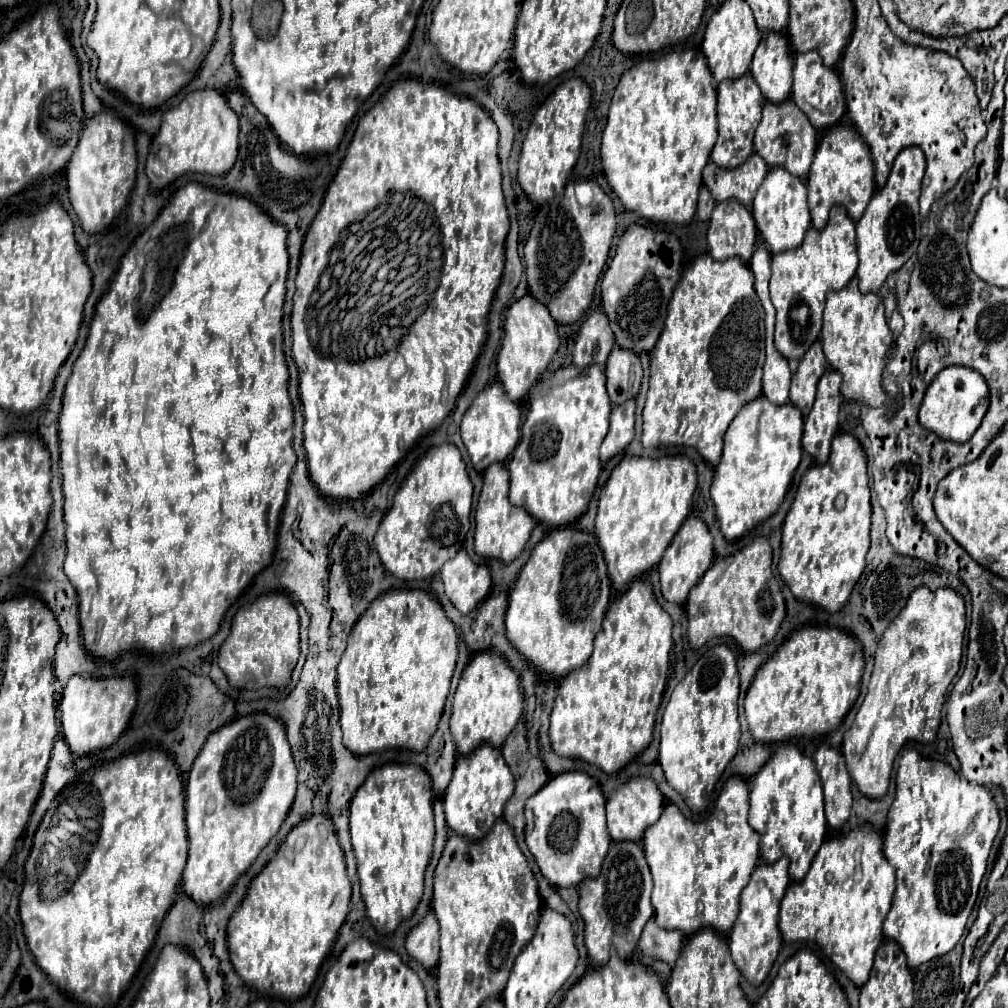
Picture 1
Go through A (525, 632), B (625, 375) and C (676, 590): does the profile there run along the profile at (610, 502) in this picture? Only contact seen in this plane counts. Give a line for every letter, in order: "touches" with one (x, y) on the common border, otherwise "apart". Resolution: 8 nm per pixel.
A: touches (603, 561)
B: apart
C: touches (671, 541)

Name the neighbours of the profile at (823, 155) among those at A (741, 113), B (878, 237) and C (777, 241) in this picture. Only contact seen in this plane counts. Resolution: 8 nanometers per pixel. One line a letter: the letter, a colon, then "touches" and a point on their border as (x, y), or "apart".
A: apart
B: touches (867, 204)
C: touches (807, 202)

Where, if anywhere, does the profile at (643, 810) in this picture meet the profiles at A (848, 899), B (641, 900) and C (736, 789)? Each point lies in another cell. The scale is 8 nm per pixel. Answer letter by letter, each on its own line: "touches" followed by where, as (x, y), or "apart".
A: apart
B: touches (626, 839)
C: touches (653, 823)

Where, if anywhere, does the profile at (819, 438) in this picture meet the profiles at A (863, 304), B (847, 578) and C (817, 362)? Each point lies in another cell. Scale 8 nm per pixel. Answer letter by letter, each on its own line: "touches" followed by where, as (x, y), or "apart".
A: touches (840, 383)
B: touches (829, 452)
C: touches (815, 391)

